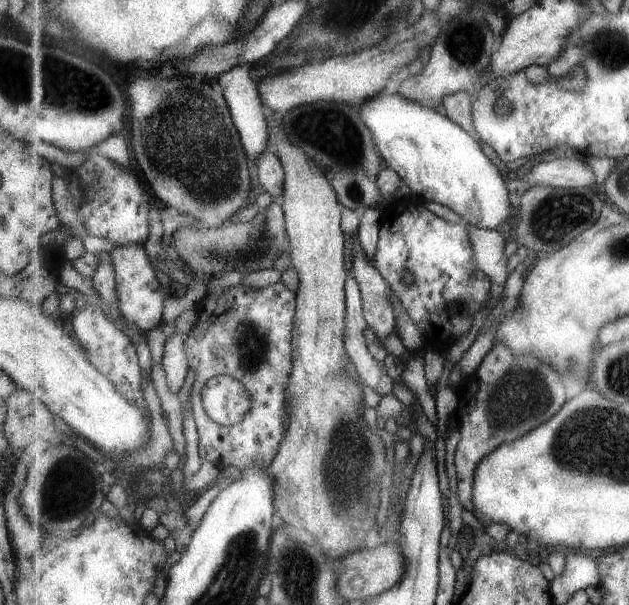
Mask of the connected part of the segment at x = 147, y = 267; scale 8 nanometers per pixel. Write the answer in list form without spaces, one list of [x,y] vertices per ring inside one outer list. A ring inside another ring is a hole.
[[[140,243],[120,245],[112,250],[112,254],[114,254],[114,264],[116,264],[117,270],[120,310],[122,310],[124,318],[145,330],[146,333],[153,328],[161,327],[164,322],[164,300],[170,298],[172,294],[170,293],[169,284],[166,290],[166,298],[164,298],[165,292],[162,285],[158,283],[158,274],[156,274],[156,268],[154,268],[154,260],[146,252],[146,247]]]

